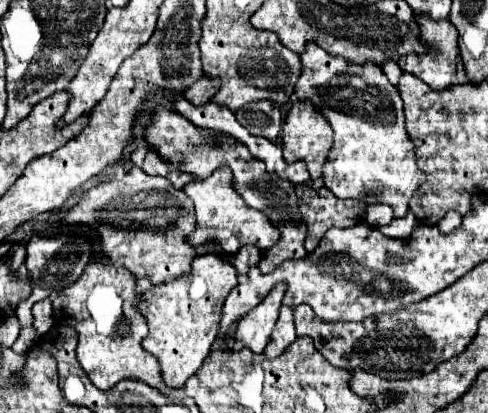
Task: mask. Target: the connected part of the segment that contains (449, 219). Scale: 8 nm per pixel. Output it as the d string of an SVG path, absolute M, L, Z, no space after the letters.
M447 212L447 214L445 214L445 218L443 218L443 220L437 224L437 228L439 228L443 234L449 234L451 230L459 228L459 224L461 224L461 214Z

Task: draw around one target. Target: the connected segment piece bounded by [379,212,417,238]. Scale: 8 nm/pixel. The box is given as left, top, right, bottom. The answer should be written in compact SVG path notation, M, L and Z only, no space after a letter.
M407 212L405 218L393 218L393 222L389 222L387 226L381 226L379 232L383 232L385 236L391 236L391 238L407 238L411 234L411 230L415 228L417 220L413 216L413 212Z

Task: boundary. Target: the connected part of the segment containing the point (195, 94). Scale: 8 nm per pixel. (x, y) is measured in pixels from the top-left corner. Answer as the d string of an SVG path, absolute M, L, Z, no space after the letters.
M201 76L199 82L195 82L193 86L189 86L183 96L193 104L193 106L203 106L207 102L211 102L213 94L219 90L221 80L219 78L209 78L209 76Z

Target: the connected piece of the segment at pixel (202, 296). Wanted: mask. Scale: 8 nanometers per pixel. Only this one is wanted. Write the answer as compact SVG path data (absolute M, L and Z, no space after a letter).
M203 254L191 262L191 270L183 274L183 278L157 284L141 292L141 300L135 302L135 308L141 312L149 328L142 345L159 358L162 377L169 388L181 388L207 358L211 344L219 334L223 302L235 286L235 266L217 254Z

